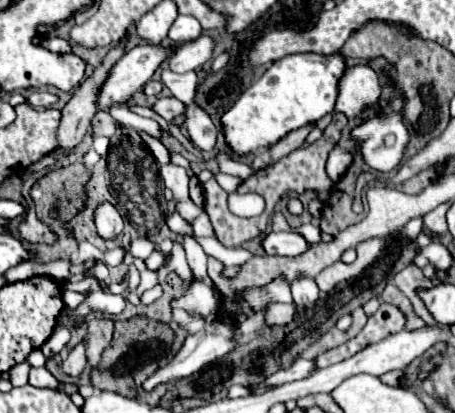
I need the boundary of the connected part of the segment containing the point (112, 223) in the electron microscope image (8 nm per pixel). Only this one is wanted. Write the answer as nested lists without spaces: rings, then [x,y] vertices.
[[[102,201],[96,211],[94,211],[94,223],[98,229],[98,235],[104,239],[112,239],[116,235],[122,233],[124,227],[124,217],[122,213],[116,209],[116,205]]]

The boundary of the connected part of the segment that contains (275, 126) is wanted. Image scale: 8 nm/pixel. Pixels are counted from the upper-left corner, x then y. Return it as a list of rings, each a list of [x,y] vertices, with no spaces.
[[[298,53],[274,61],[272,67],[268,67],[266,73],[254,81],[220,117],[226,145],[232,153],[244,157],[262,147],[270,147],[290,131],[316,123],[324,115],[332,113],[338,95],[338,81],[344,69],[344,57],[338,53]]]

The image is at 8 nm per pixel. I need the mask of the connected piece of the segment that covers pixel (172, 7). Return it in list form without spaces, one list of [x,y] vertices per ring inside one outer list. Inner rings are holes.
[[[160,1],[154,9],[150,9],[136,25],[136,33],[152,45],[160,45],[160,41],[168,35],[170,25],[178,17],[176,1]]]

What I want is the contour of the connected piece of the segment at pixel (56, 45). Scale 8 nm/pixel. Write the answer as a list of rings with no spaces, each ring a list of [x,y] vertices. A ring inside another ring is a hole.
[[[54,37],[54,39],[42,39],[40,45],[44,49],[48,49],[48,51],[54,51],[54,53],[70,53],[70,43],[66,39],[58,39],[58,37]]]

